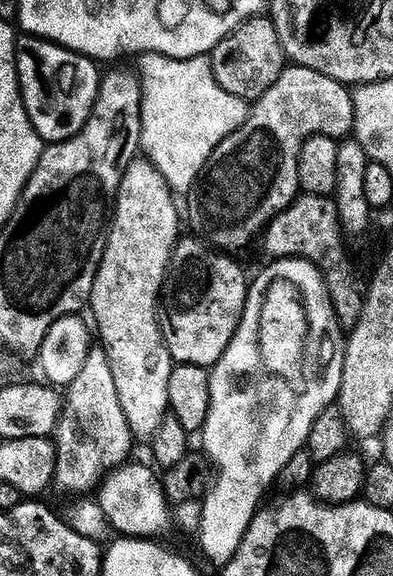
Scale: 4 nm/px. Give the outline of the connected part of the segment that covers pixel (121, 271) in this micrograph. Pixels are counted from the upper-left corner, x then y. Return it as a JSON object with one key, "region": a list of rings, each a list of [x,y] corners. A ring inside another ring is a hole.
{"region":[[[136,157],[132,160],[132,164],[126,169],[124,180],[120,186],[120,192],[116,198],[116,214],[112,216],[112,230],[108,232],[108,244],[106,245],[106,253],[104,259],[100,262],[98,269],[98,277],[94,281],[94,289],[92,290],[92,302],[90,304],[90,312],[96,318],[96,323],[100,326],[100,333],[98,329],[98,339],[102,342],[102,349],[108,354],[110,361],[110,369],[114,373],[114,385],[118,385],[118,401],[122,401],[122,413],[126,413],[126,421],[130,421],[130,429],[132,430],[133,440],[140,441],[140,439],[147,439],[152,441],[159,433],[160,427],[164,420],[169,417],[168,402],[170,401],[170,373],[173,369],[172,354],[168,351],[168,346],[164,340],[164,329],[162,326],[162,315],[158,308],[162,303],[162,292],[164,284],[170,275],[170,268],[172,265],[172,254],[176,251],[176,244],[182,238],[180,232],[180,219],[182,223],[182,211],[176,208],[178,202],[177,196],[174,194],[172,187],[166,181],[166,177],[162,175],[154,164],[146,157]]]}

